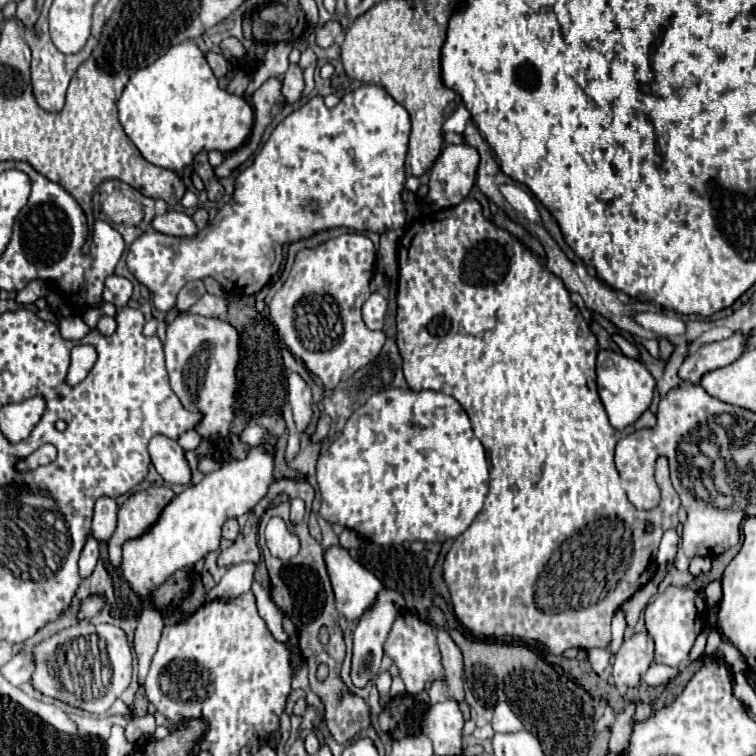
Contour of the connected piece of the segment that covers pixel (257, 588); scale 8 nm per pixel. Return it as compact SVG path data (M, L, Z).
M254 580L254 584L252 584L252 594L256 596L258 612L260 612L260 616L266 620L266 624L268 624L272 636L274 636L276 640L280 640L280 642L286 642L286 640L288 640L288 634L286 634L284 628L282 628L282 616L284 616L284 614L282 614L282 610L274 604L274 600L268 596L270 592L268 592L260 582Z

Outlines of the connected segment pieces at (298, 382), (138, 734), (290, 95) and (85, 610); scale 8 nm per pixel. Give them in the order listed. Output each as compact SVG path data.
M298 372L288 374L288 400L290 400L292 412L294 412L294 422L296 422L298 430L304 430L312 416L312 410L310 410L312 390Z
M148 714L144 718L134 718L128 722L126 726L126 740L128 742L138 742L142 736L152 736L156 730L156 724L154 724L154 718Z
M290 64L290 68L284 74L282 80L282 94L288 104L300 100L300 94L304 90L304 80L302 80L302 68L296 64Z
M92 594L92 596L88 596L88 598L84 598L80 602L76 618L78 620L90 620L90 618L94 618L94 616L98 616L102 612L104 604L106 604L106 596L104 594Z

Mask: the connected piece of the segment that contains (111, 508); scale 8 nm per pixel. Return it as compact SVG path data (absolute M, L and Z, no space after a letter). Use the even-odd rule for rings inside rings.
M100 496L94 506L92 518L92 534L96 540L108 540L116 528L116 512L118 504L110 496Z

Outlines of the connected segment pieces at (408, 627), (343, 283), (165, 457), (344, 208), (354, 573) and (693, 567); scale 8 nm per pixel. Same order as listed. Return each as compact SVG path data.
M404 612L404 614L400 614L400 618L396 618L396 622L386 638L384 652L398 666L400 678L406 684L406 692L422 692L424 682L434 682L434 680L444 678L444 668L440 664L440 650L438 650L438 642L436 642L436 634L434 634L432 626L422 622L418 616L410 614L410 612Z
M342 234L316 250L302 250L288 280L268 304L270 320L276 324L280 338L326 388L334 388L370 364L386 342L384 332L368 330L360 316L360 308L370 296L368 284L374 274L374 260L376 248L364 234Z
M152 436L148 442L148 454L156 472L172 484L186 484L190 480L190 468L184 460L184 450L178 446L176 440L168 436Z
M362 84L360 88L352 90L350 94L346 94L338 106L334 108L326 108L324 106L324 98L322 96L314 96L310 98L300 110L294 110L290 116L286 116L270 134L270 138L266 140L266 144L262 146L262 150L258 152L258 156L254 158L252 166L248 166L244 172L238 174L236 178L236 190L234 196L228 204L222 206L222 210L216 214L216 218L212 220L210 226L206 226L204 230L200 230L194 238L174 238L174 236L166 236L160 232L144 232L140 238L136 238L136 242L130 246L126 262L128 262L128 270L138 278L140 284L144 284L154 298L154 306L158 310L168 312L174 306L176 294L180 292L180 288L190 282L190 280L204 280L204 278L214 278L216 282L222 284L224 292L230 294L242 294L242 296L250 296L256 294L258 290L262 290L272 276L278 274L280 266L282 266L282 248L296 242L296 240L306 240L312 238L318 232L324 230L332 230L332 228L352 228L352 230L366 230L366 232L378 232L384 234L386 230L398 230L406 226L406 210L404 210L404 202L402 202L402 190L404 190L404 158L406 158L406 150L408 150L408 134L410 134L410 118L404 106L400 106L382 86L376 84Z
M340 544L326 548L324 562L336 594L336 608L348 620L360 618L362 612L374 602L382 582L366 570L356 558L348 554Z
M692 558L690 560L690 574L700 576L710 570L710 558Z

